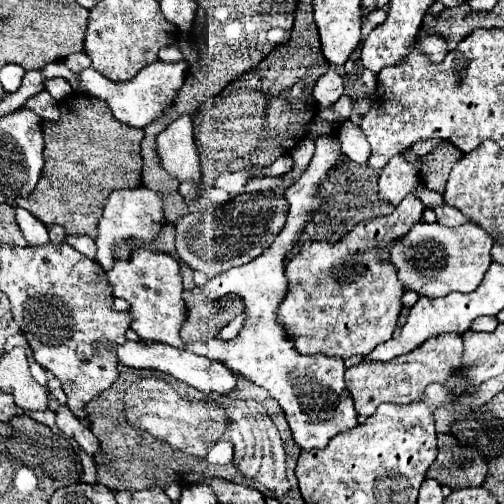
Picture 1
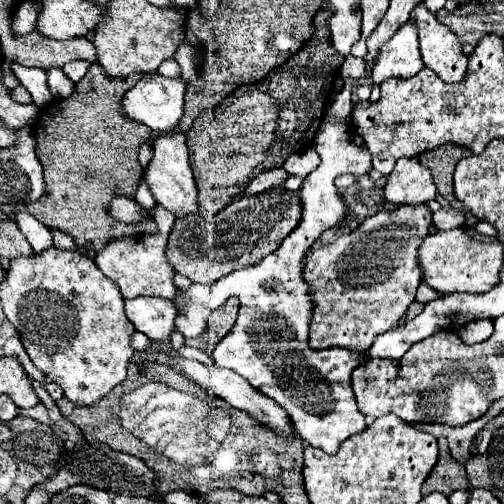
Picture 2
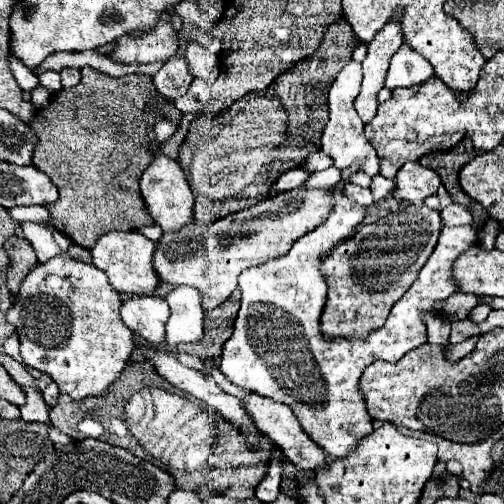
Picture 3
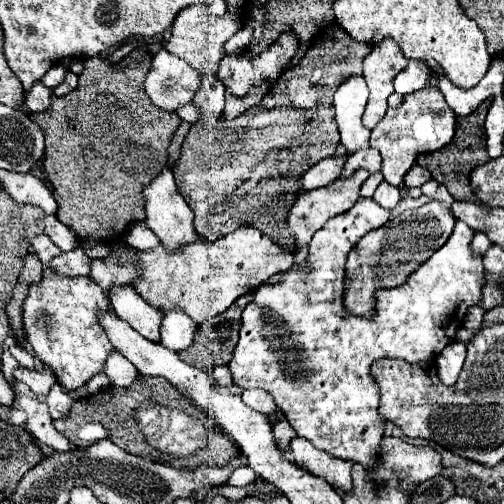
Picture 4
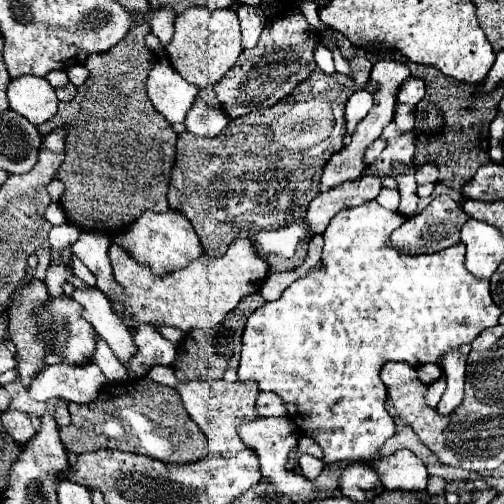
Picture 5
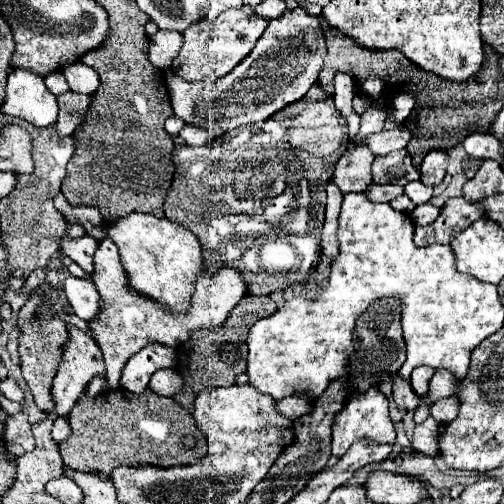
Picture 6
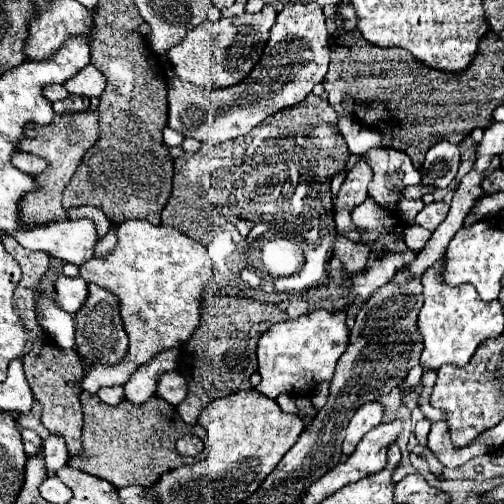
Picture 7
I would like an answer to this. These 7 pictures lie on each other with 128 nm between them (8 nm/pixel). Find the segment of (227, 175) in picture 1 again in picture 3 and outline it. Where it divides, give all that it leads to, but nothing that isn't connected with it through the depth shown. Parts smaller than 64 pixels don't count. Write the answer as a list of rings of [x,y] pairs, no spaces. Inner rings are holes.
[[[300,168],[286,170],[286,172],[280,174],[280,178],[272,184],[272,194],[276,194],[276,192],[286,192],[286,190],[292,190],[292,188],[298,188],[306,178],[308,178],[308,172],[304,172],[304,170],[300,170]]]

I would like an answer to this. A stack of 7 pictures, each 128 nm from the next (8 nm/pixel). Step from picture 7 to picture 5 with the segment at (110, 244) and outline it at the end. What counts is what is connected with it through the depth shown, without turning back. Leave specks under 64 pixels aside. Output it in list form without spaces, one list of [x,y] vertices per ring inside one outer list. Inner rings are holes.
[[[248,238],[234,240],[220,258],[202,254],[186,268],[174,270],[166,276],[158,276],[150,270],[150,266],[136,262],[122,246],[118,248],[116,242],[112,242],[108,256],[116,280],[124,286],[128,296],[122,306],[114,306],[116,314],[130,314],[140,324],[152,322],[154,326],[176,326],[184,332],[218,326],[244,296],[258,292],[268,276],[268,262],[256,252],[256,246]]]

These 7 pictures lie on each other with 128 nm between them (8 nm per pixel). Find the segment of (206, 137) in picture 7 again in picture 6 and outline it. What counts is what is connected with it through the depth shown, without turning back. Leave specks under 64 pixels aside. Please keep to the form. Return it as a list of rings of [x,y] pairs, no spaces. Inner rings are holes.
[[[288,8],[280,18],[268,22],[262,42],[226,76],[186,82],[176,78],[174,72],[166,76],[172,112],[186,124],[202,126],[220,136],[240,126],[252,126],[270,118],[274,112],[290,102],[300,100],[310,86],[318,80],[326,44],[320,18],[306,14],[304,8]]]

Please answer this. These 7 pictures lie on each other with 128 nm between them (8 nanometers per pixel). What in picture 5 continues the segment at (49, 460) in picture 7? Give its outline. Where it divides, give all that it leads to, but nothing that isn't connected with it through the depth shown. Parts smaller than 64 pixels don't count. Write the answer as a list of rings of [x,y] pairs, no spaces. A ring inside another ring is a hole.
[[[60,400],[56,410],[54,410],[54,418],[58,422],[58,426],[66,426],[70,422],[70,412],[68,412],[68,400]]]

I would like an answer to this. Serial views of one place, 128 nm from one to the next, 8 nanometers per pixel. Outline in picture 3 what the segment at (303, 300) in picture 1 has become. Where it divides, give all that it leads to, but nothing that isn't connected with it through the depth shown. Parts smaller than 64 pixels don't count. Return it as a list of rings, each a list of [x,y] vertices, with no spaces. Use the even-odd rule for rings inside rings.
[[[408,206],[390,212],[382,224],[362,226],[352,238],[334,248],[320,266],[328,284],[328,298],[320,320],[322,336],[326,340],[366,338],[368,332],[378,330],[432,254],[440,228],[440,212],[428,206]]]

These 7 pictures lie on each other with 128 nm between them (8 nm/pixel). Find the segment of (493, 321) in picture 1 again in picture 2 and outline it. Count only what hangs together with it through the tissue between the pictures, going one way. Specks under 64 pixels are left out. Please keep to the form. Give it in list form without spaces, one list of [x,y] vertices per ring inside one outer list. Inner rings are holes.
[[[476,320],[466,324],[464,328],[458,330],[458,336],[466,342],[466,344],[476,344],[476,342],[484,342],[492,336],[494,332],[494,324],[490,320]]]

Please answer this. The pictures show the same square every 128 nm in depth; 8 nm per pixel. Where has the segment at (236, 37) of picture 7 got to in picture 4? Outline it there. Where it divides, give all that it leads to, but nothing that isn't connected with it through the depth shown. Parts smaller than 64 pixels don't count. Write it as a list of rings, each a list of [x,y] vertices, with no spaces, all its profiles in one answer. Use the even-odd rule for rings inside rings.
[[[194,4],[184,8],[184,22],[172,24],[172,36],[166,40],[166,50],[174,56],[180,56],[182,60],[188,60],[192,68],[196,68],[200,74],[216,74],[218,64],[224,56],[224,42],[230,40],[238,30],[242,22],[236,14],[224,14],[224,16],[212,16],[204,4]]]

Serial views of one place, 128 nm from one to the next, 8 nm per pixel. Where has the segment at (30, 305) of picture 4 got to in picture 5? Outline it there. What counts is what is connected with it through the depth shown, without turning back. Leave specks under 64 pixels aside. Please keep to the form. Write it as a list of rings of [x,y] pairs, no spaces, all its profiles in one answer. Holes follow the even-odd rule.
[[[62,294],[58,298],[50,296],[42,308],[34,310],[36,326],[40,328],[38,336],[44,340],[46,350],[50,354],[58,356],[68,366],[82,366],[82,364],[90,362],[94,358],[94,352],[96,352],[98,334],[92,328],[92,324],[84,320],[82,312],[84,312],[82,304],[78,304],[70,294]]]

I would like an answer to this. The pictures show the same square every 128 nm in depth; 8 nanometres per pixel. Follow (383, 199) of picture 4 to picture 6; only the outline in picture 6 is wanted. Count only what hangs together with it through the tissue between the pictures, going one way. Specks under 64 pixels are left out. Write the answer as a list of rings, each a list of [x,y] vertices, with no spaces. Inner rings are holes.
[[[406,194],[396,196],[394,200],[390,200],[390,206],[392,206],[394,210],[398,210],[398,212],[406,212],[406,214],[410,214],[410,212],[412,212],[412,208],[416,208],[416,206],[414,206],[414,202],[412,202]]]

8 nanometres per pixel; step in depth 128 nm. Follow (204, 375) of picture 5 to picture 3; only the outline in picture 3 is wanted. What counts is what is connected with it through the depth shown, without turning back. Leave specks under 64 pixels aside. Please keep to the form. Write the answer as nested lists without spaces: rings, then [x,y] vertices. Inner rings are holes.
[[[240,292],[232,294],[222,308],[216,308],[208,314],[206,318],[206,332],[204,336],[194,342],[194,344],[180,344],[178,352],[186,352],[190,356],[198,356],[198,358],[218,358],[220,356],[220,348],[224,344],[224,340],[228,340],[236,314],[240,308]]]

